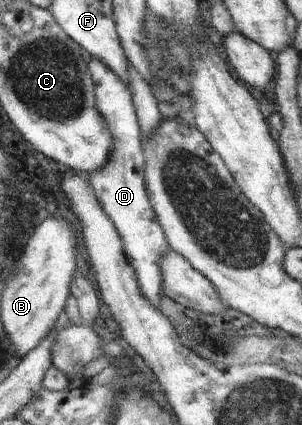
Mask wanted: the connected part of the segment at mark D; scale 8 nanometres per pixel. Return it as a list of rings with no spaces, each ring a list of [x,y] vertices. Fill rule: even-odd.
[[[89,56],[87,60],[97,99],[96,109],[107,121],[109,131],[113,135],[113,153],[109,157],[109,165],[105,165],[103,169],[97,169],[95,173],[89,173],[86,178],[102,211],[105,211],[115,233],[121,239],[123,253],[127,257],[129,267],[135,273],[135,281],[137,281],[137,289],[141,291],[141,297],[145,297],[145,301],[149,301],[153,309],[159,310],[161,299],[165,296],[161,259],[165,257],[165,253],[171,251],[171,247],[157,221],[157,213],[153,211],[153,205],[147,197],[143,137],[137,115],[129,90],[123,85],[123,81],[95,57]]]

